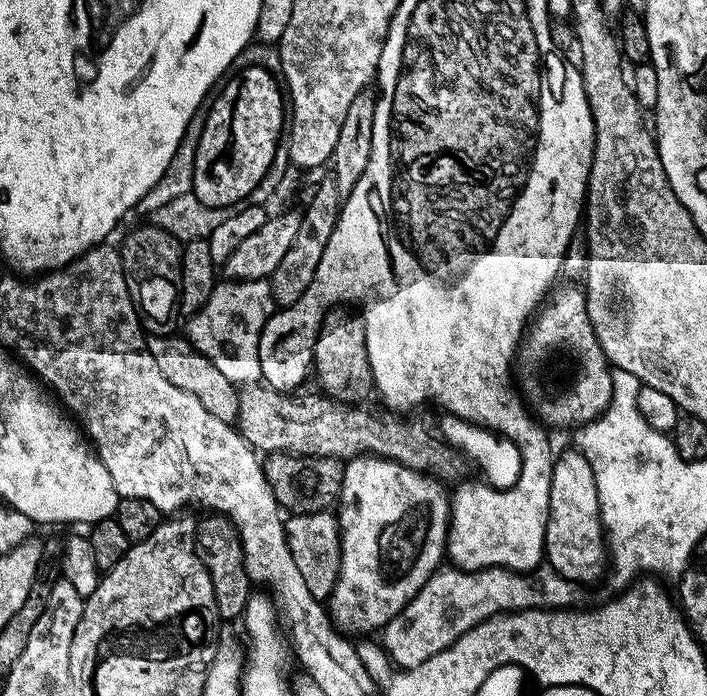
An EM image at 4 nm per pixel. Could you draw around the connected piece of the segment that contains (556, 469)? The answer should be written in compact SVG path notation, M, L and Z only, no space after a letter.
M579 450L566 453L552 465L544 554L547 567L573 582L594 579L604 564L606 537L600 521L598 472L593 461Z

